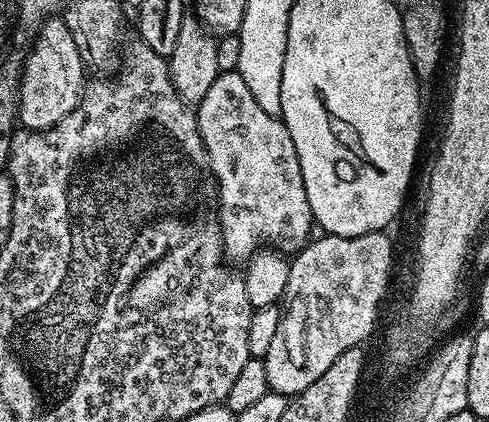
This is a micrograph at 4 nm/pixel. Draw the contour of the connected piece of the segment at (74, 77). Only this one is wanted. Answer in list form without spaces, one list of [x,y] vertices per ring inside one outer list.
[[[53,16],[41,22],[30,46],[32,51],[28,59],[23,59],[20,73],[18,122],[25,130],[46,131],[66,120],[66,116],[76,110],[84,94],[86,67],[78,52],[78,44],[74,44],[74,36],[70,36],[70,28],[66,28],[63,17]]]

